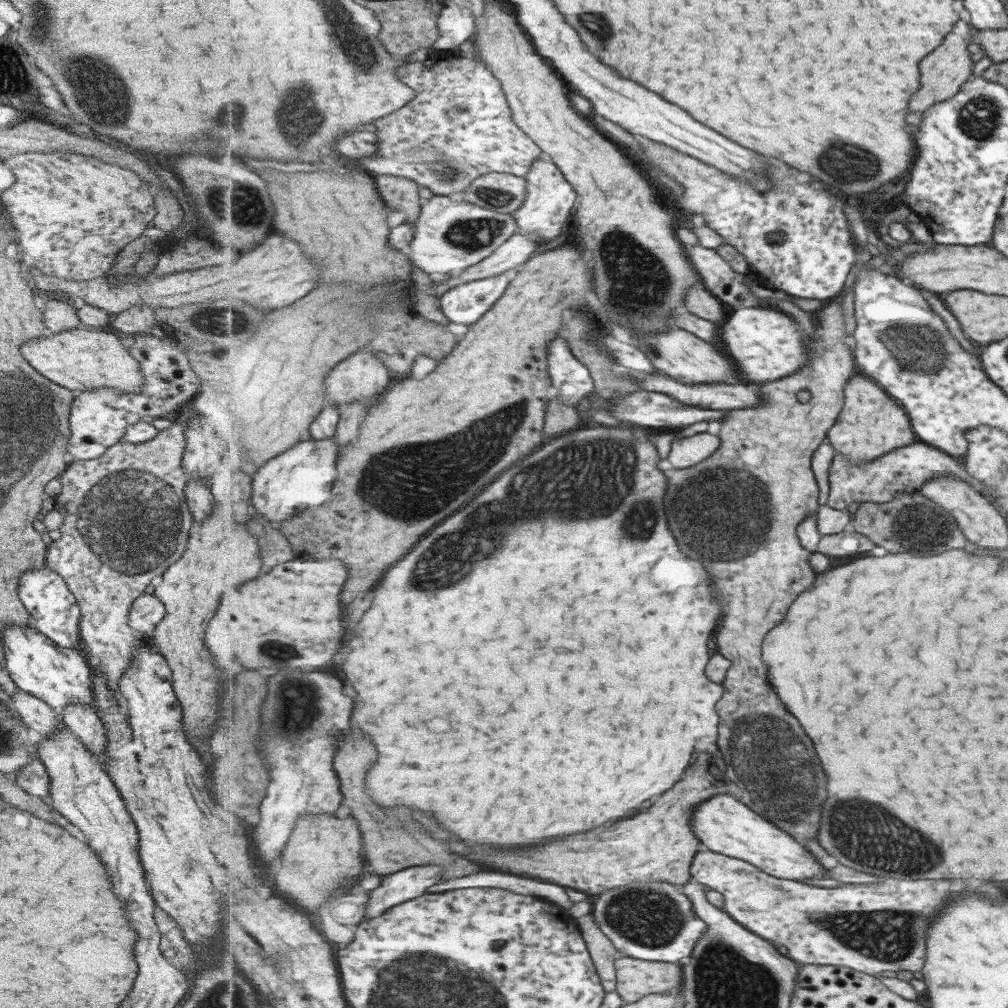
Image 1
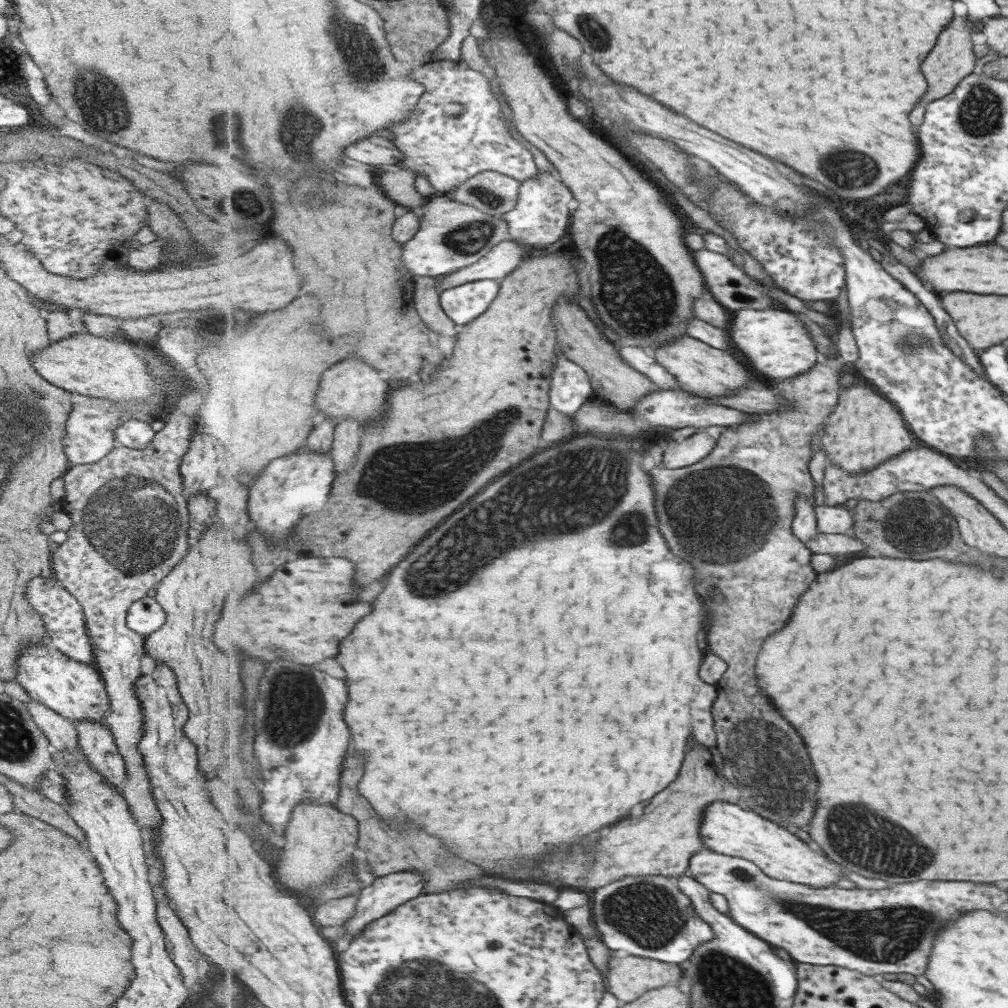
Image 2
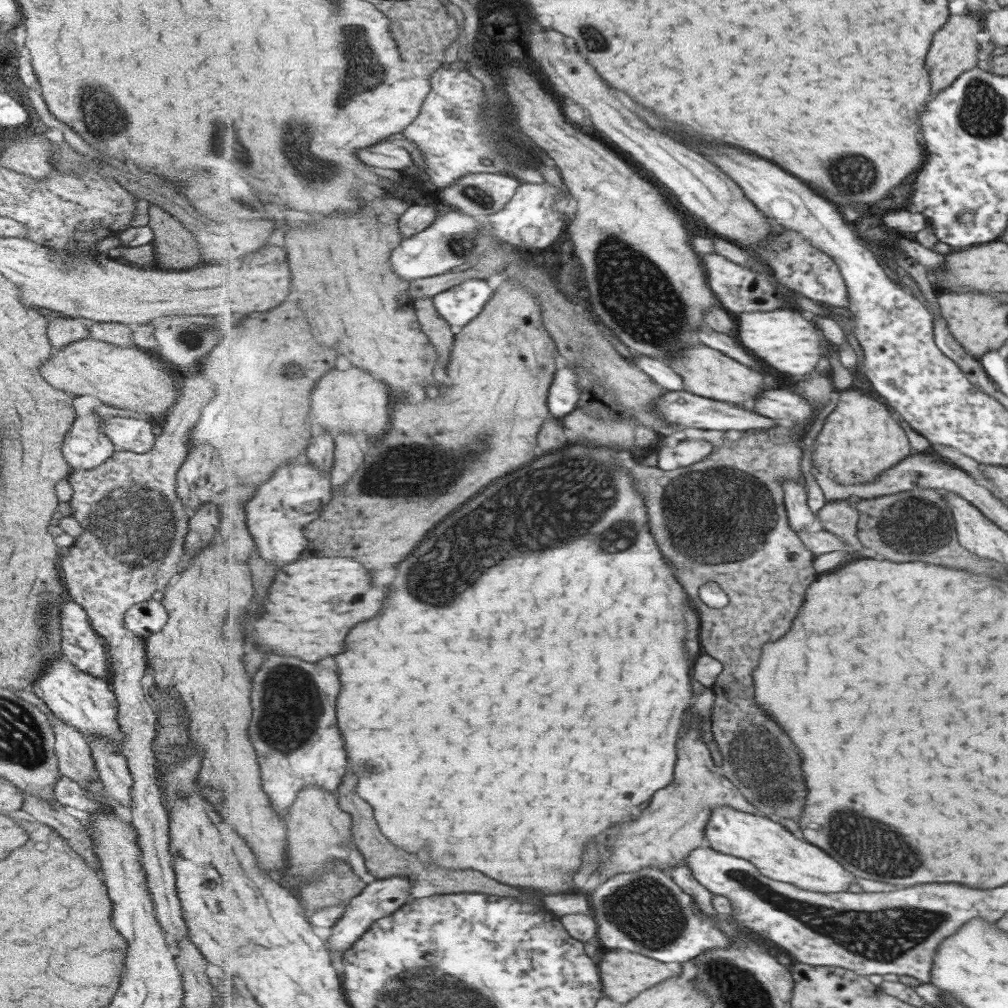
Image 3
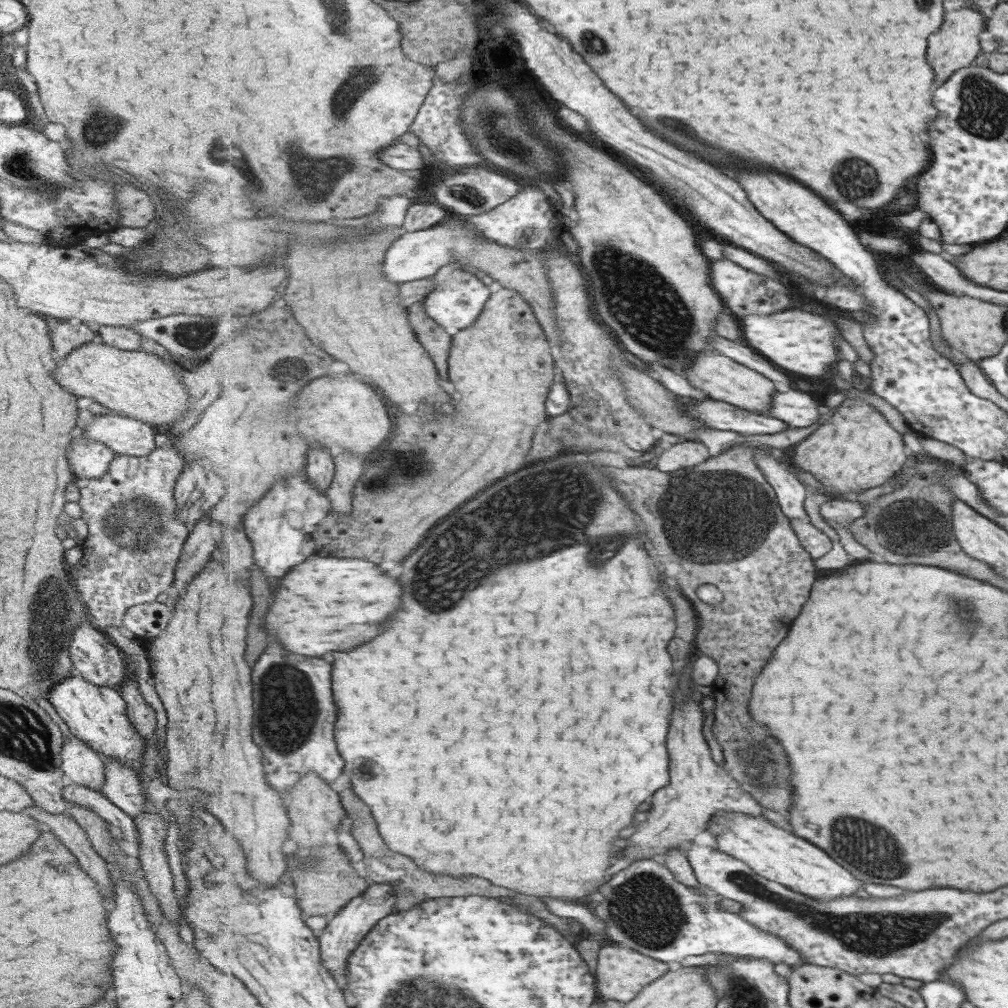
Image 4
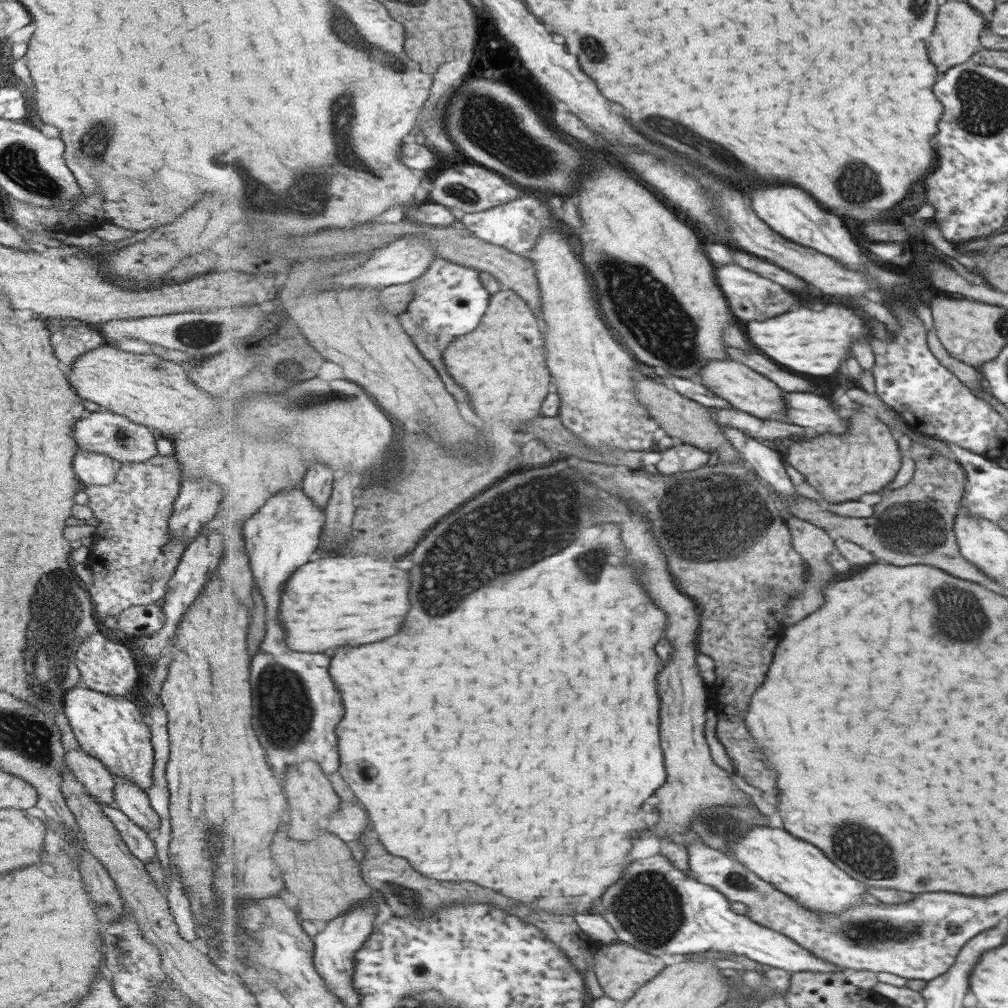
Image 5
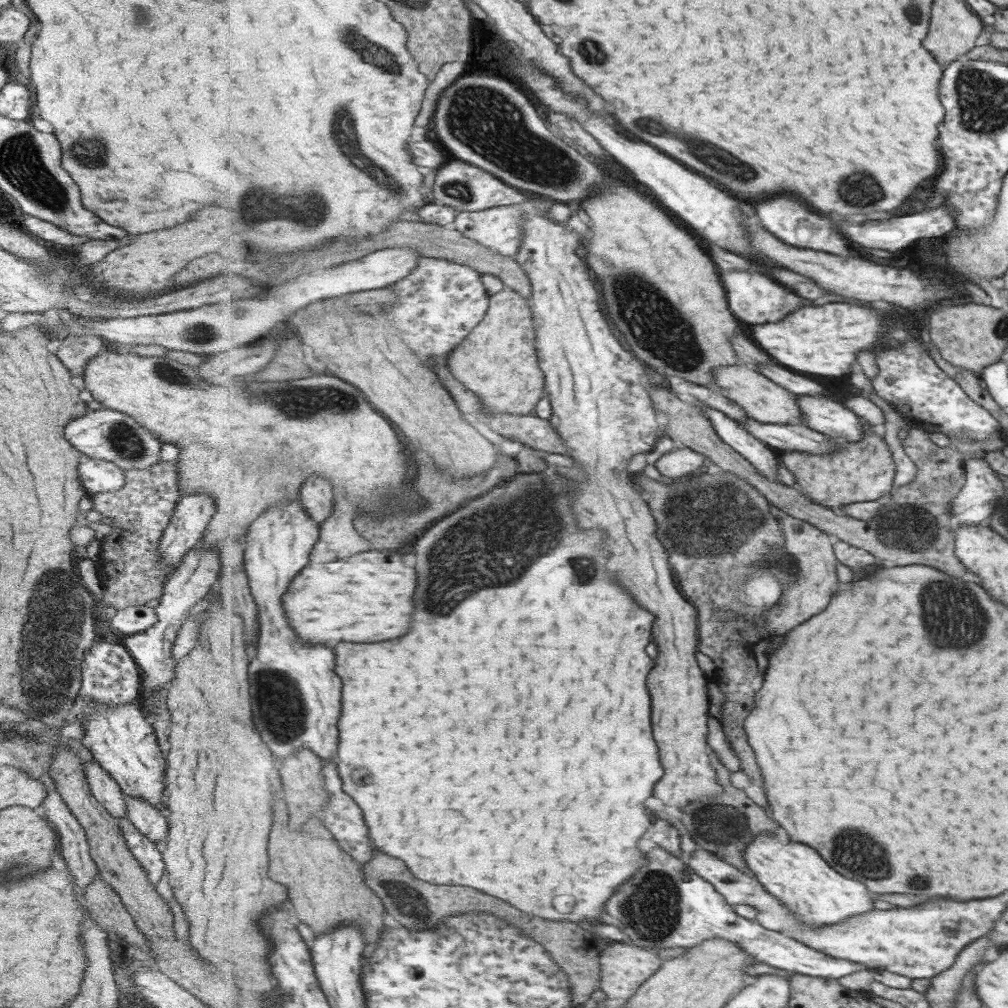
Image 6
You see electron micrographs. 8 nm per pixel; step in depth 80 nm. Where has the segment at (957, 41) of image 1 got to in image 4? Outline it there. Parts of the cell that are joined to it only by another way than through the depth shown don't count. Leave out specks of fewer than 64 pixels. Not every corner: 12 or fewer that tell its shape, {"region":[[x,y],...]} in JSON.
{"region":[[944,11],[929,38],[927,62],[937,86],[979,54],[981,14]]}

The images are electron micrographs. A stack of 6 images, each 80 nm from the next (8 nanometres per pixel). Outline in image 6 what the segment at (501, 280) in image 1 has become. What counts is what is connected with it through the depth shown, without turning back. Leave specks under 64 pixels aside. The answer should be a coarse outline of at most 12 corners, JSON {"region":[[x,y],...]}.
{"region":[[422,257],[388,320],[426,367],[488,314],[481,273]]}

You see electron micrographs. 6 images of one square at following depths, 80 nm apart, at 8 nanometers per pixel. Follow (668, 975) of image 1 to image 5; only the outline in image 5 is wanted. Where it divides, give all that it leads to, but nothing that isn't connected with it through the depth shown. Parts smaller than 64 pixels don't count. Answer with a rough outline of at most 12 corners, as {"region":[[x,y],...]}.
{"region":[[621,942],[595,952],[597,976],[614,1001],[633,998],[667,965]]}

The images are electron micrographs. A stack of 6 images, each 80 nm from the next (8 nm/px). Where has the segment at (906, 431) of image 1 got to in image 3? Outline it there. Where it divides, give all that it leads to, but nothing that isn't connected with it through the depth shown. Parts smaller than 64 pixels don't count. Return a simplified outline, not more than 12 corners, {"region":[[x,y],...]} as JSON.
{"region":[[839,392],[811,461],[843,485],[911,452],[885,404]]}

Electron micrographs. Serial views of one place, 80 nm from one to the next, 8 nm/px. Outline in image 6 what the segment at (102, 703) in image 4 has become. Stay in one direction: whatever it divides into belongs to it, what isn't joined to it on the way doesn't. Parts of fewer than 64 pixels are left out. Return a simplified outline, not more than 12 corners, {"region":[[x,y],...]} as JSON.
{"region":[[74,698],[80,743],[123,795],[165,810],[166,761],[137,705]]}

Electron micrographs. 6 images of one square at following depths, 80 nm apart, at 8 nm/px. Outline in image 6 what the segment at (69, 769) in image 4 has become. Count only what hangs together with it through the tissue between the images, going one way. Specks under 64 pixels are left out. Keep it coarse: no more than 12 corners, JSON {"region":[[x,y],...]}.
{"region":[[95,760],[82,761],[90,793],[114,819],[126,819],[123,794]]}

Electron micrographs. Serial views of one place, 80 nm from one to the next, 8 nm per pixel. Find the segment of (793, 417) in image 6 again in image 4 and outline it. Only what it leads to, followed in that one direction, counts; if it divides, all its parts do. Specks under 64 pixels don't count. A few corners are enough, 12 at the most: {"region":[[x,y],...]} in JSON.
{"region":[[717,349],[699,351],[687,380],[710,398],[767,414],[775,386]]}

